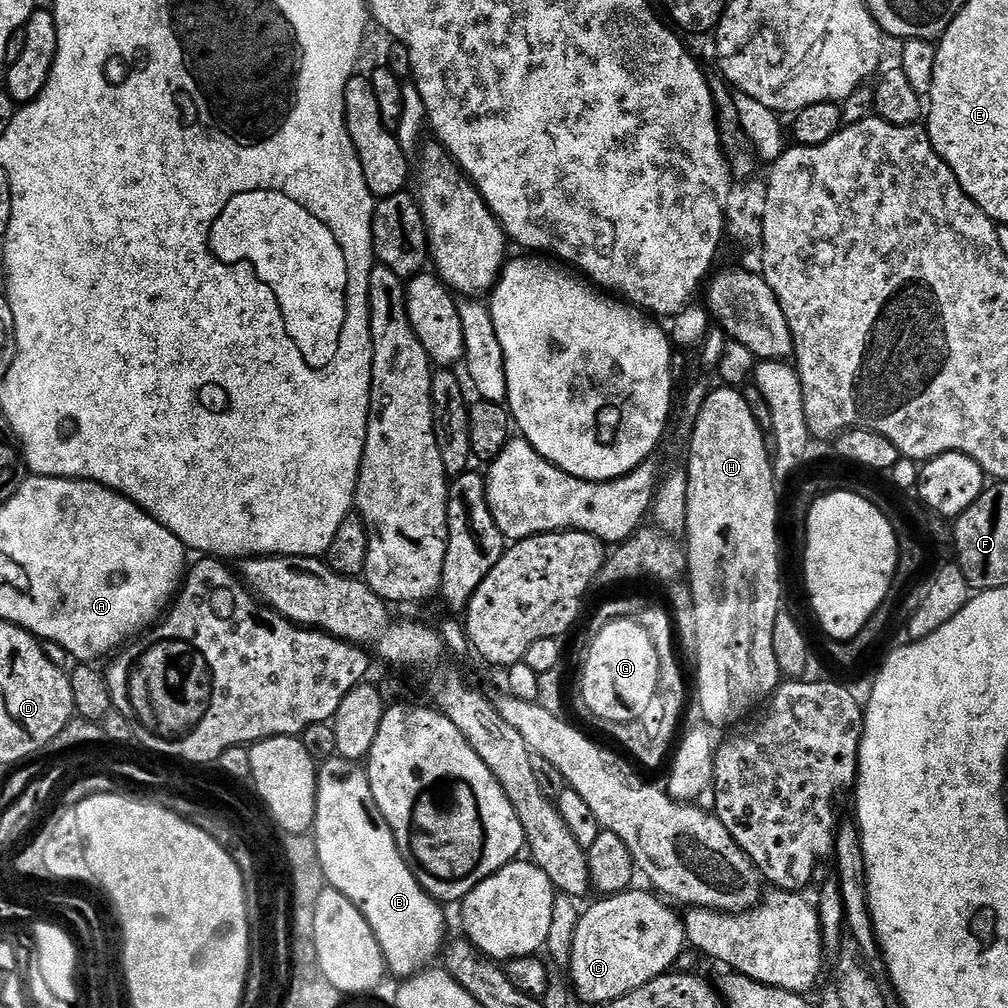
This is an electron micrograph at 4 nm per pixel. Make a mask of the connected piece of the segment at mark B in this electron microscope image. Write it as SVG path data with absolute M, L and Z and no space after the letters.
M339 758L331 760L319 765L316 790L314 843L316 858L320 862L325 881L343 896L350 898L354 906L358 906L370 930L374 930L378 938L378 946L382 950L384 963L391 975L392 972L396 976L404 976L400 978L415 978L421 975L427 969L424 967L434 963L440 951L440 955L445 951L443 912L445 909L416 881L416 875L401 854L400 847L396 845L396 839L386 818L382 818L374 802L367 771L359 763L350 760Z

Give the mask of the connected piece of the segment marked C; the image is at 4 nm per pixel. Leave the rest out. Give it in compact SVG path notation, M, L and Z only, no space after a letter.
M629 890L620 892L617 896L600 898L600 901L581 915L576 923L575 932L571 938L572 972L571 991L584 1004L615 1005L617 1000L624 999L631 992L645 988L652 980L671 973L679 965L681 956L686 952L686 937L684 922L672 908L663 904L665 901L659 895L651 896L648 892Z

